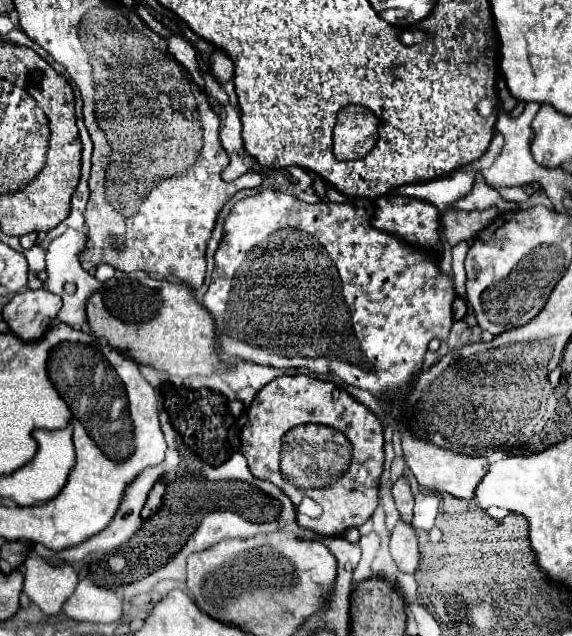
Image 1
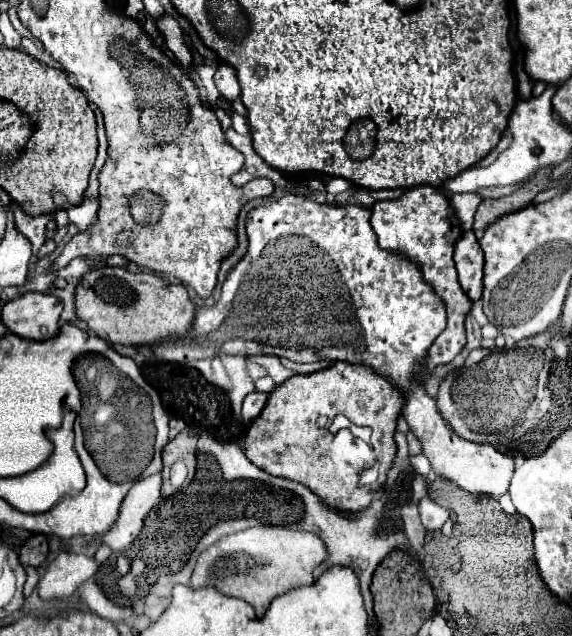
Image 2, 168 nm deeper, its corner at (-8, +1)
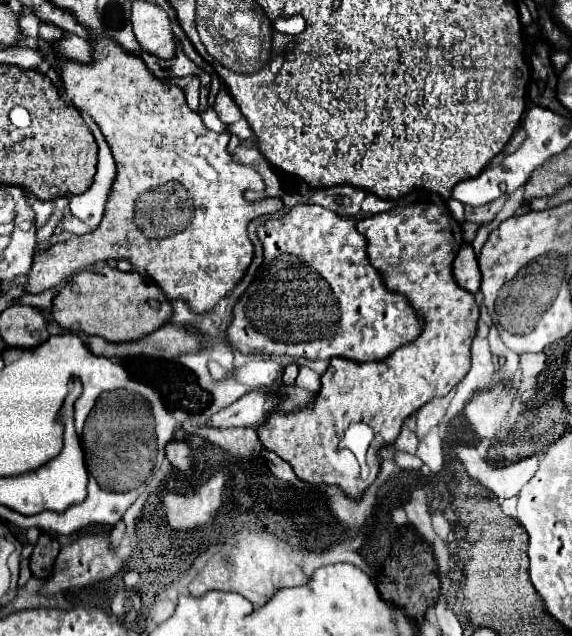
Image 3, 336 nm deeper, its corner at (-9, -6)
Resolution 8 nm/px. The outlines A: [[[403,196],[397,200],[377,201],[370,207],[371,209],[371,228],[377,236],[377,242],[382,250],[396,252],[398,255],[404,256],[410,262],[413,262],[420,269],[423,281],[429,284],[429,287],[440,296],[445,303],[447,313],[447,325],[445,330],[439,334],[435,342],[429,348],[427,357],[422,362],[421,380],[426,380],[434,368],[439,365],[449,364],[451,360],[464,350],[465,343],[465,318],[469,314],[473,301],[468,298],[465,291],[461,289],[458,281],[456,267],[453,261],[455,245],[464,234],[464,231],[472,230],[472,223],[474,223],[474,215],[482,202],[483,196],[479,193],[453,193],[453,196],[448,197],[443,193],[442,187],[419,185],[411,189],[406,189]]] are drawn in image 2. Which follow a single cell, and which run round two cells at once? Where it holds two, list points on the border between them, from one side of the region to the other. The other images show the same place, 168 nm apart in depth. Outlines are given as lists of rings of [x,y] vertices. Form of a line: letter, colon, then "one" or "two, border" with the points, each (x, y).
A: two, border (450, 199), (454, 212), (464, 230)

